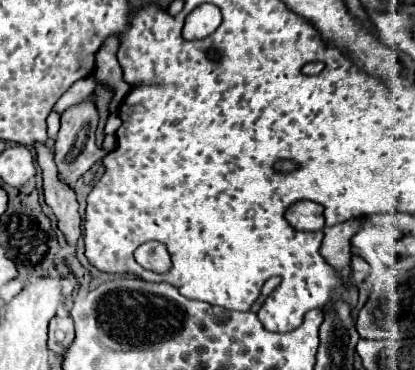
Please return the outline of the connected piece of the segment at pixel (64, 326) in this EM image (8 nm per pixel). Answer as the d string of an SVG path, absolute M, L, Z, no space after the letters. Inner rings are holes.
M56 316L58 322L50 322L50 350L56 354L66 354L68 346L72 344L74 338L74 326L72 326L72 318L62 320L60 316Z

